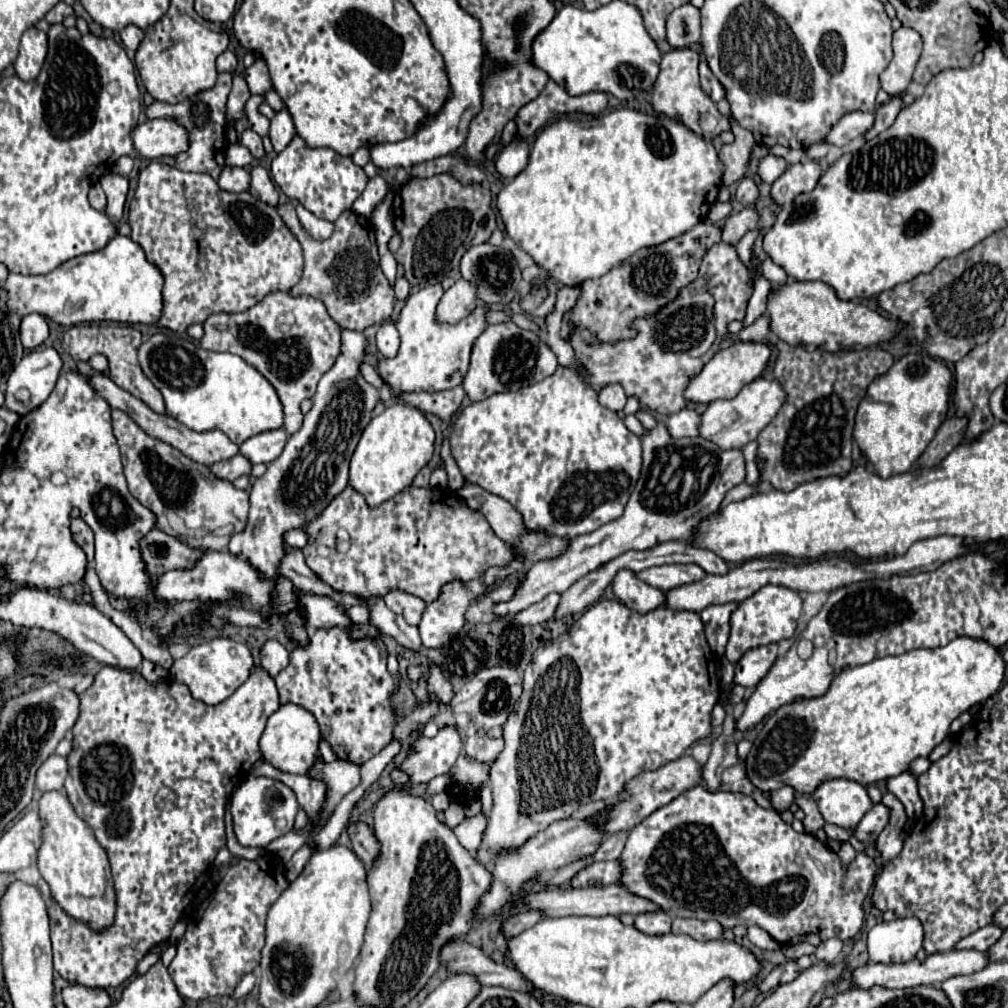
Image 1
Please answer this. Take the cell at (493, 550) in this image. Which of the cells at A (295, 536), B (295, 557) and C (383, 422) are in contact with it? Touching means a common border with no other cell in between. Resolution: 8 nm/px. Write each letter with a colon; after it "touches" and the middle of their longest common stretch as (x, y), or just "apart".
A: touches (306, 535)
B: touches (327, 583)
C: touches (382, 502)

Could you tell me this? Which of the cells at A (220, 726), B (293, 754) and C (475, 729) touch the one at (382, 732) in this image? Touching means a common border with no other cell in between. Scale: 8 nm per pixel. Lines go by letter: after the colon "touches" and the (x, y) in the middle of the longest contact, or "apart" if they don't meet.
A: touches (277, 691)
B: touches (306, 711)
C: apart

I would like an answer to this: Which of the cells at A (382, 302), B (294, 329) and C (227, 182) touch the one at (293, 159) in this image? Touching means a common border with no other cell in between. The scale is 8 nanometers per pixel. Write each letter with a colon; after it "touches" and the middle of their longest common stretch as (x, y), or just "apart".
A: touches (340, 214)
B: apart
C: apart

